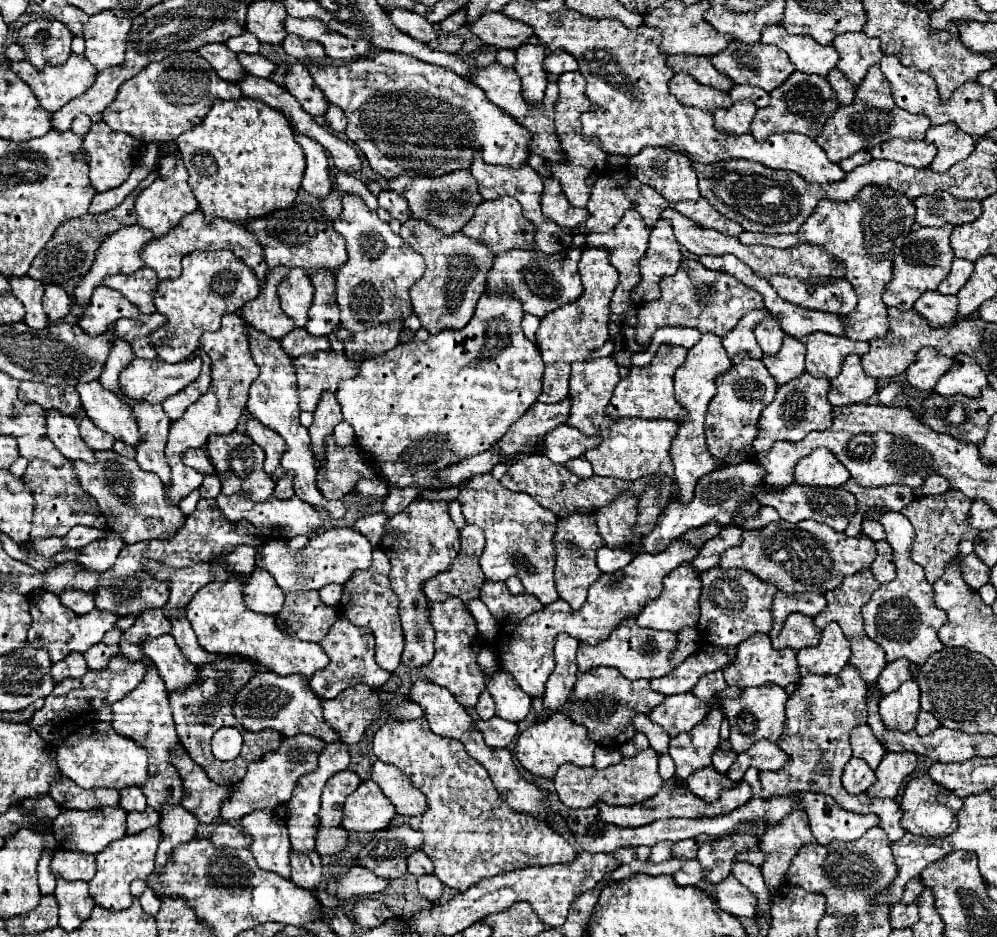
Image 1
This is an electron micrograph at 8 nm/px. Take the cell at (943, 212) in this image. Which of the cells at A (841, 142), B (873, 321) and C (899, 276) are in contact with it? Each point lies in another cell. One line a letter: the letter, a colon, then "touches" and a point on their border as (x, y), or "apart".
A: apart
B: touches (914, 213)
C: touches (934, 227)

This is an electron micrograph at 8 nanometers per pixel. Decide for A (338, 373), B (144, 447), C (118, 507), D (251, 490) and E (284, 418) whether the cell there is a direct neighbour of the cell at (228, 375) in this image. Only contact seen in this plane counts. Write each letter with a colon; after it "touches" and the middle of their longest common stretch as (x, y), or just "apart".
A: apart
B: touches (165, 457)
C: touches (167, 497)
D: touches (218, 433)
E: touches (257, 366)

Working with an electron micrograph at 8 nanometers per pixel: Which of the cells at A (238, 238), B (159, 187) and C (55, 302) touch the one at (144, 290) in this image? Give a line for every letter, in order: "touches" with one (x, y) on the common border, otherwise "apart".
A: touches (153, 270)
B: apart
C: apart

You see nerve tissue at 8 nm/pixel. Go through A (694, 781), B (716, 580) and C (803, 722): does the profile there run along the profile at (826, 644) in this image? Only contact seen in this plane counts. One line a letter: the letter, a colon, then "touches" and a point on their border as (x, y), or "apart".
A: apart
B: apart
C: touches (827, 673)

